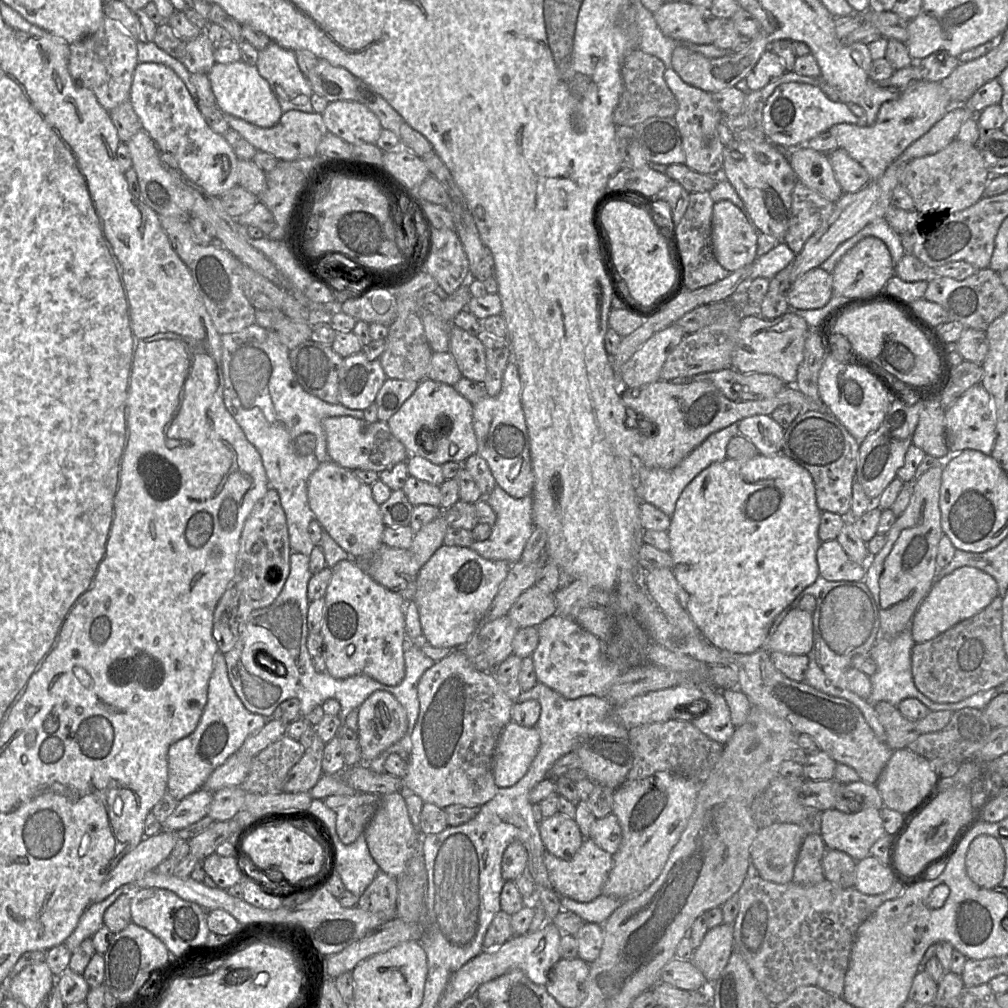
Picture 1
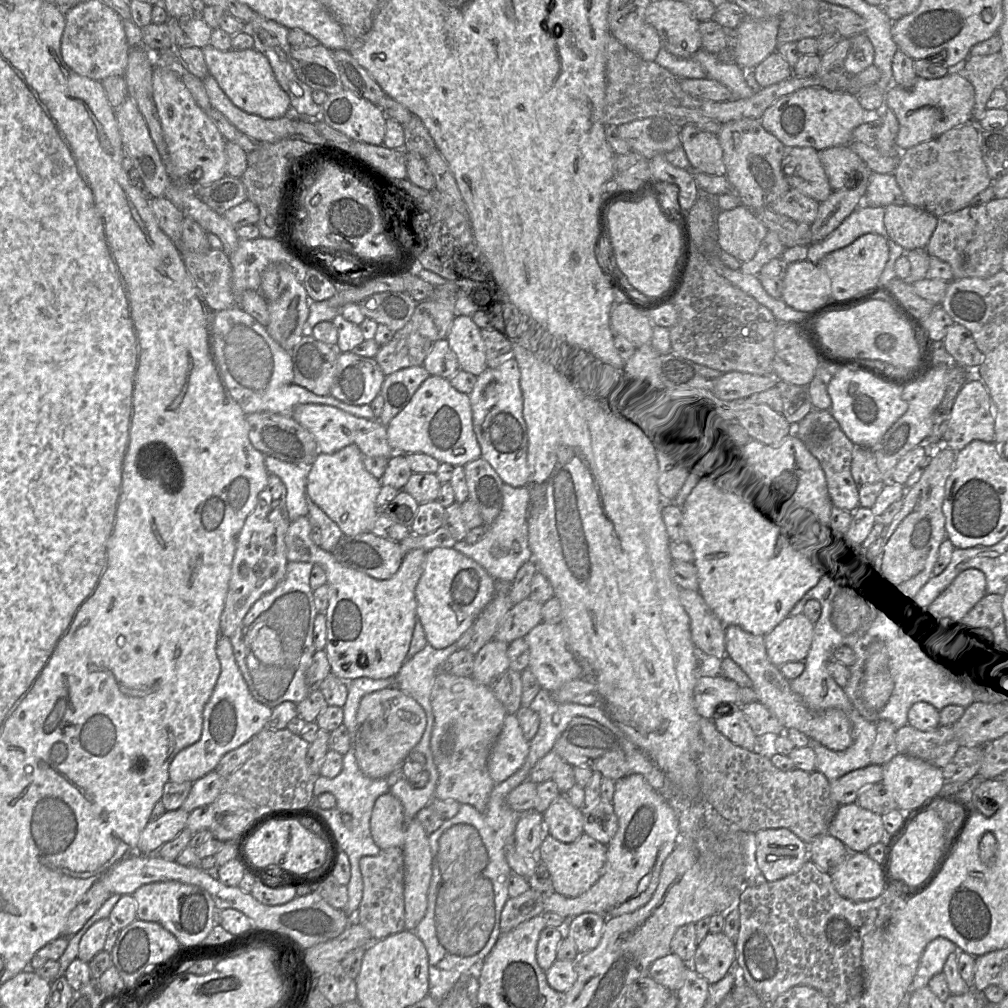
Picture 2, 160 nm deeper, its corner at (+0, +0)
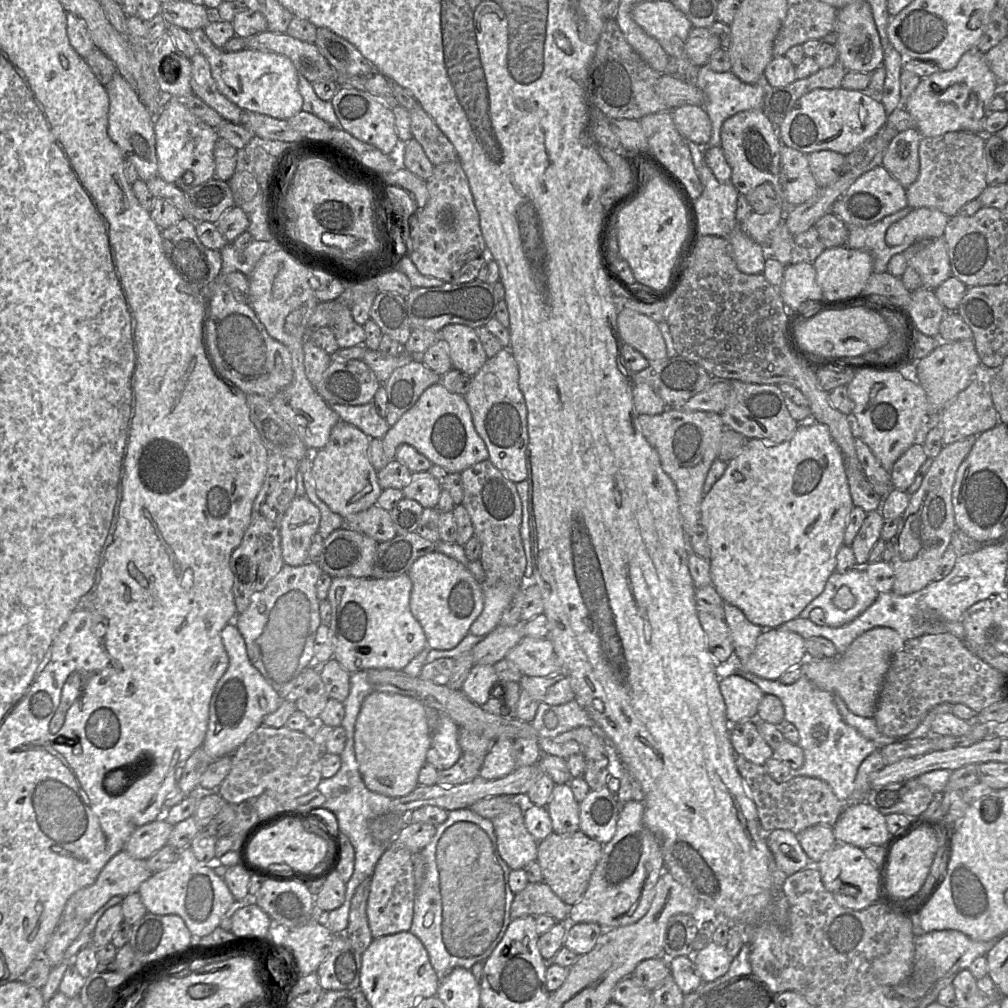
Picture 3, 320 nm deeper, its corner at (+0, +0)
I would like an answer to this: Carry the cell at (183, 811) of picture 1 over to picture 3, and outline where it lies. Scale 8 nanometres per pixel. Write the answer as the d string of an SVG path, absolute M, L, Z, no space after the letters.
M159 818L136 829L124 846L124 850L135 859L147 860L167 845L173 825Z

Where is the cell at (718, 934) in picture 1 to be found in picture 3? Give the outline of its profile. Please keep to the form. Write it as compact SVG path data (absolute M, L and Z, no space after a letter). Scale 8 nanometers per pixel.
M713 941L709 942L703 949L693 953L693 962L703 982L711 982L725 975L732 960L726 946L721 946Z

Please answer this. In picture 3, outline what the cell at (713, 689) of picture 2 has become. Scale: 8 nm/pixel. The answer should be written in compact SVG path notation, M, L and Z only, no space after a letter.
M732 674L719 681L726 717L731 725L757 719L758 706L764 697L763 691L740 674Z

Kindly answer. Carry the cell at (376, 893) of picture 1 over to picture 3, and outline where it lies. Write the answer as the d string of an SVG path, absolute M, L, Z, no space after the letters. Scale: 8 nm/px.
M392 841L371 875L366 913L373 939L409 931L413 920L415 893L413 854L403 845L395 845L395 841Z

